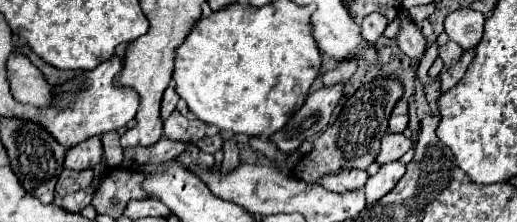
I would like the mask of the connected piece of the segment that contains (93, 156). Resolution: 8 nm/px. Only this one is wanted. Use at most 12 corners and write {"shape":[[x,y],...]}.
{"shape":[[100,137],[66,151],[64,169],[92,169],[102,161]]}

